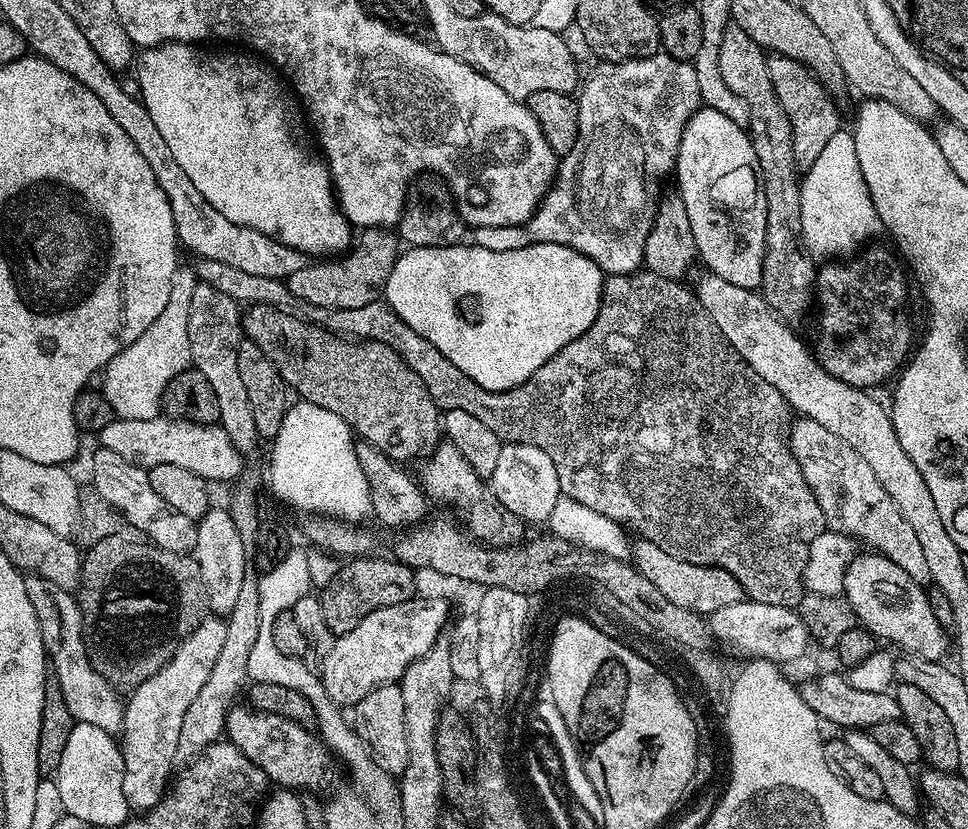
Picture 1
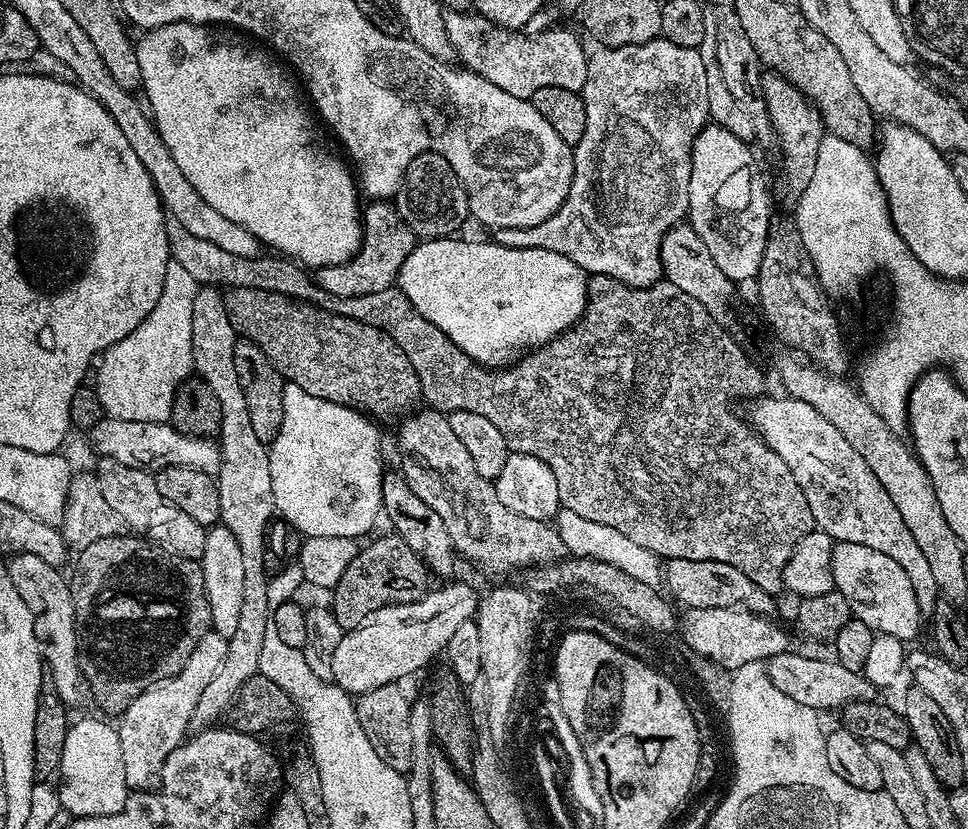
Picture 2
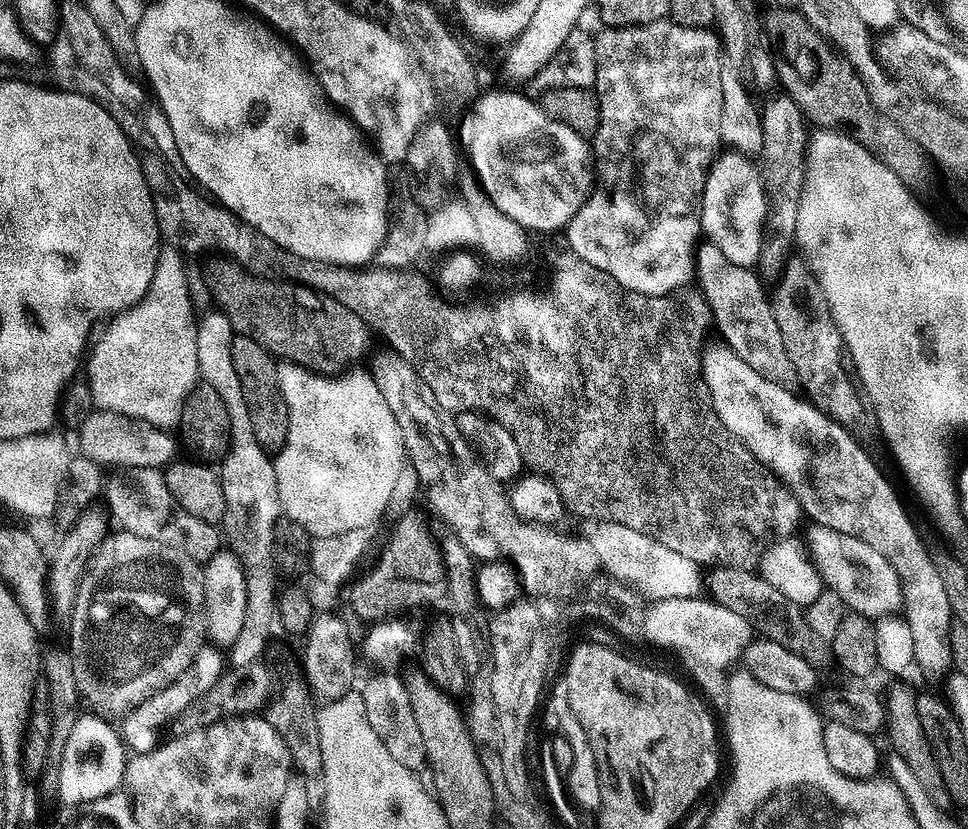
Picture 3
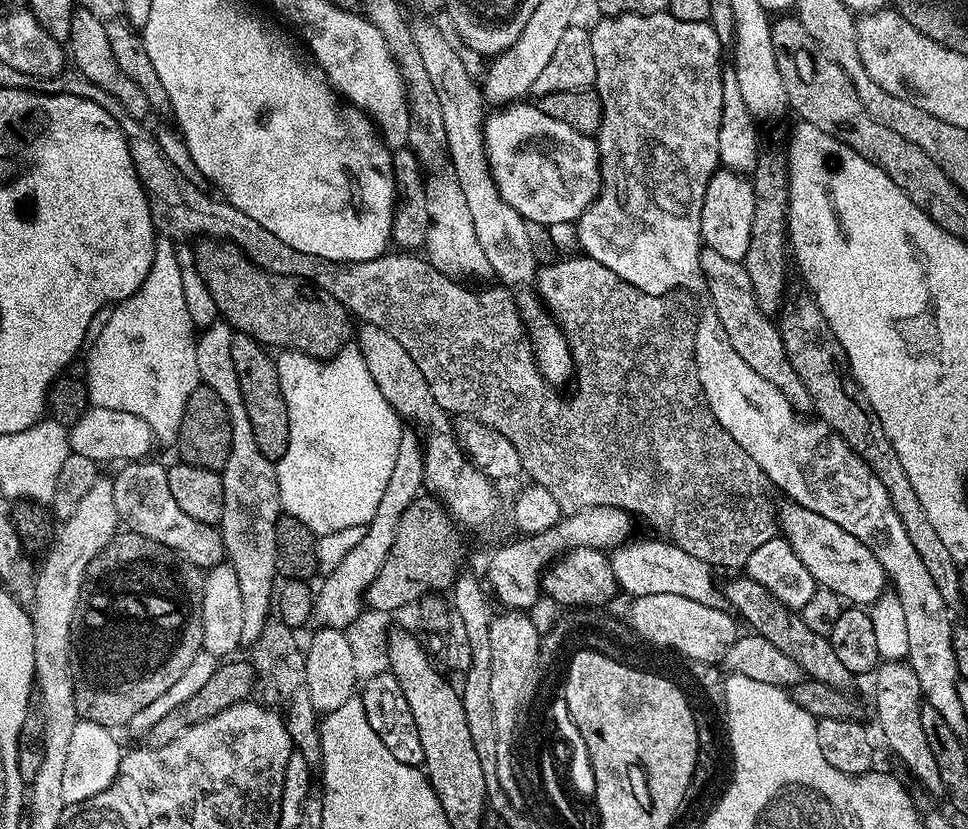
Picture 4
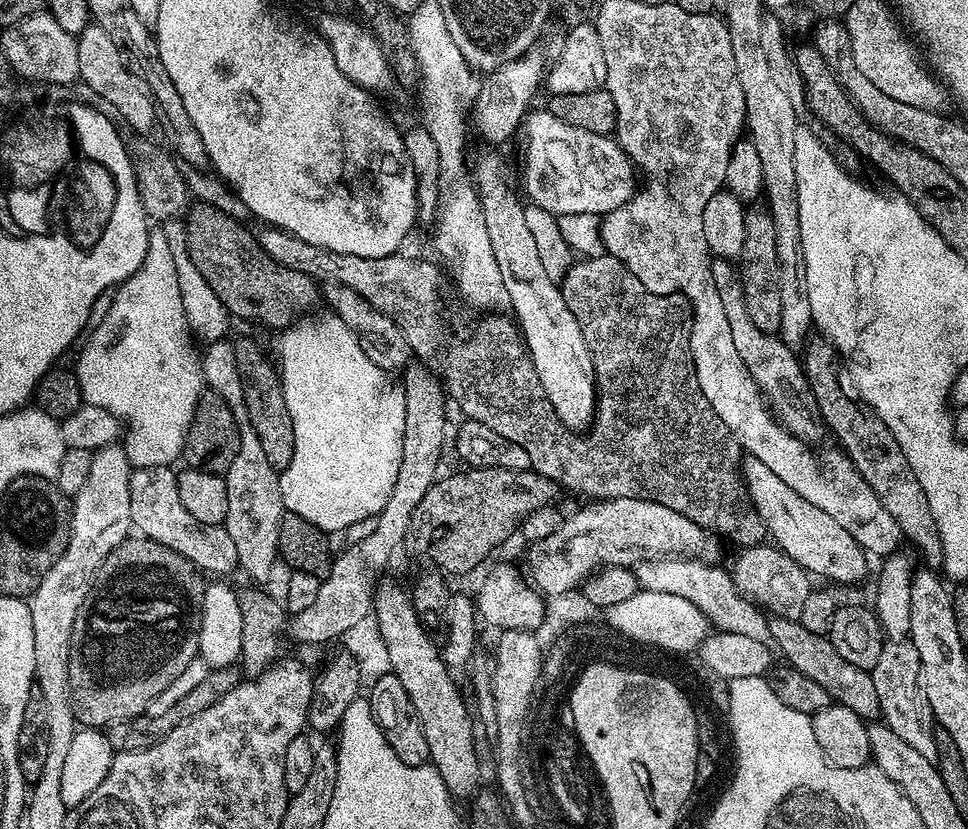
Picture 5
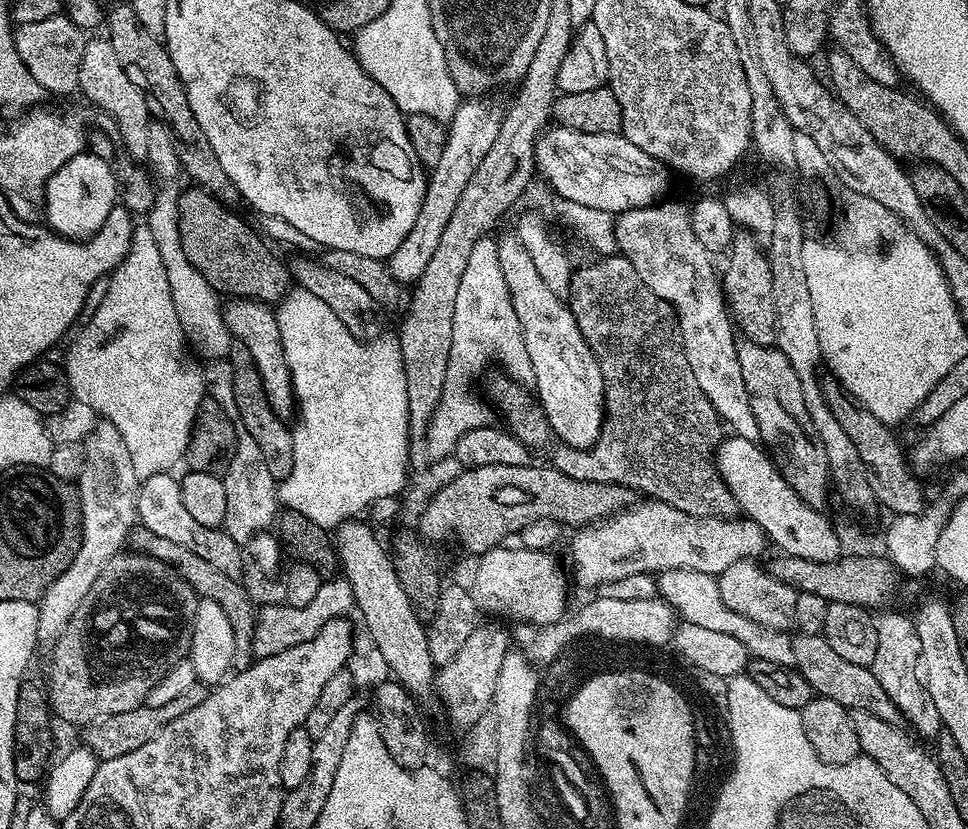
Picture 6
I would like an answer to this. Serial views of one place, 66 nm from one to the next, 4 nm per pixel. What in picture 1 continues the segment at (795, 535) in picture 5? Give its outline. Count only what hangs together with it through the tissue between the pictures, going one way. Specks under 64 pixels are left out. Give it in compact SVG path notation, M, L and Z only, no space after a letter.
M864 550L848 564L848 569L844 575L842 595L850 602L857 621L867 628L877 641L889 640L890 643L897 644L900 650L905 653L919 654L927 660L943 661L944 655L947 652L949 655L950 652L950 636L946 629L940 625L938 618L934 618L932 601L929 593L926 594L924 591L925 589L921 585L914 582L914 578L910 578L906 574L906 570L902 570L902 566L894 566L894 562L890 562L888 556L881 556L872 550Z

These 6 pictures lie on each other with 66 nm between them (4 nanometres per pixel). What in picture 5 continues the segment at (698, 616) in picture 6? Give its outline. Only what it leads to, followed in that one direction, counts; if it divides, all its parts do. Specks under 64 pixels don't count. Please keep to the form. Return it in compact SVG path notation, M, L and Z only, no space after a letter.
M661 557L654 560L648 560L639 565L639 567L635 569L636 582L637 582L637 585L639 585L639 587L643 589L643 591L645 592L661 592L662 594L675 594L679 596L680 598L685 598L685 600L694 604L694 606L698 607L698 609L702 610L704 616L707 617L709 623L713 625L715 629L718 629L719 631L722 631L722 632L747 631L750 627L748 625L751 624L752 618L754 616L753 612L751 611L753 608L753 605L751 604L751 601L748 600L747 597L744 597L741 593L737 591L736 587L733 584L731 573L727 569L722 570L720 567L721 565L718 565L718 564L715 564L715 565L706 564L706 563L702 563L700 560L690 560L684 557Z

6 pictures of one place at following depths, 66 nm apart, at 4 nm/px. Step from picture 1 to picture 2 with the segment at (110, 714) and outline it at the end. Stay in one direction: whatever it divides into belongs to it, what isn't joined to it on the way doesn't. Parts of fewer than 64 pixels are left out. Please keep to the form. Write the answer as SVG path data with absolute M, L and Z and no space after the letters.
M25 552L15 553L7 561L7 566L10 582L14 582L14 590L18 590L22 602L26 602L26 610L30 610L36 623L36 641L40 644L40 654L46 665L51 687L60 695L61 704L72 710L82 707L84 703L89 703L90 693L88 683L85 682L80 669L80 647L78 637L76 637L76 607L72 601L72 590L65 573L63 576L60 568L50 566L48 562L42 562L42 558L38 558L38 554L26 554Z

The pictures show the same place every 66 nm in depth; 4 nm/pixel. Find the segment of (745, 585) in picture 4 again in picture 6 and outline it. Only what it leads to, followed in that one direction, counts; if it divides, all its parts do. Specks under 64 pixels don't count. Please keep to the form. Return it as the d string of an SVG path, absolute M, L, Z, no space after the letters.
M797 635L793 639L793 650L794 668L809 683L816 696L830 698L849 710L869 712L891 724L899 725L901 723L900 711L894 706L894 702L890 702L890 696L886 694L886 690L882 690L882 685L878 682L876 675L872 673L872 669L858 666L855 662L841 658L830 647L830 642L824 640L823 635Z

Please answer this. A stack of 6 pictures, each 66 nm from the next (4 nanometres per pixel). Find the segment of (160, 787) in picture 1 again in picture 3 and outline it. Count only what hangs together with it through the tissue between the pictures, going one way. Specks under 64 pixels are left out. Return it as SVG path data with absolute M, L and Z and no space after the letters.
M205 646L198 650L198 654L194 658L194 662L177 678L170 686L166 686L162 690L158 690L158 694L154 694L150 698L146 698L146 702L142 702L142 706L138 706L134 711L123 717L122 739L125 749L132 754L141 754L144 752L153 752L161 743L162 735L160 731L167 726L171 720L179 721L183 714L192 704L196 703L200 697L205 696L210 689L220 683L225 675L226 656L224 656L219 647Z

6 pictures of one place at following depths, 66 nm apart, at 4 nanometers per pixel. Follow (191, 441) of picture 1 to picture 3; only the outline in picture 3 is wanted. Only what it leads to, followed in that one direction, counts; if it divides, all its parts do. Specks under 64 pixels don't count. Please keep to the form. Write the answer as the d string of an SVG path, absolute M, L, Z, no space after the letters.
M93 410L90 418L86 418L86 422L82 422L78 430L80 436L78 452L87 460L93 460L101 466L113 464L111 466L113 469L123 470L126 468L163 469L177 459L178 440L171 431L155 428L145 420L134 420L131 416L124 416L119 410L100 411Z

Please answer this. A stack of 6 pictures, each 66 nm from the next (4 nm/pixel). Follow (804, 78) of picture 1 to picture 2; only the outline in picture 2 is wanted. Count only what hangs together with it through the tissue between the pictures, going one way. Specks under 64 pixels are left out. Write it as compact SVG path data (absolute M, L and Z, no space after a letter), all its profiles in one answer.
M765 71L762 94L768 107L768 117L776 131L778 149L780 148L780 176L784 179L784 200L788 206L794 206L806 186L810 186L810 178L814 178L814 166L818 166L818 150L822 146L826 129L820 111L787 78L777 72Z

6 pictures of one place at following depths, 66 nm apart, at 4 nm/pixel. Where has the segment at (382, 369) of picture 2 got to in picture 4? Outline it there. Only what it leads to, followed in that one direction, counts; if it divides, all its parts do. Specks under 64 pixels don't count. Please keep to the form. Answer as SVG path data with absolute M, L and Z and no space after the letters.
M200 242L194 248L196 269L202 274L202 282L206 282L206 290L210 290L210 298L214 298L214 306L222 317L223 323L272 350L291 350L304 352L318 360L331 360L333 356L344 351L348 340L354 336L354 320L348 309L342 306L329 292L315 288L297 276L279 276L260 268L248 259L237 244L231 242Z

